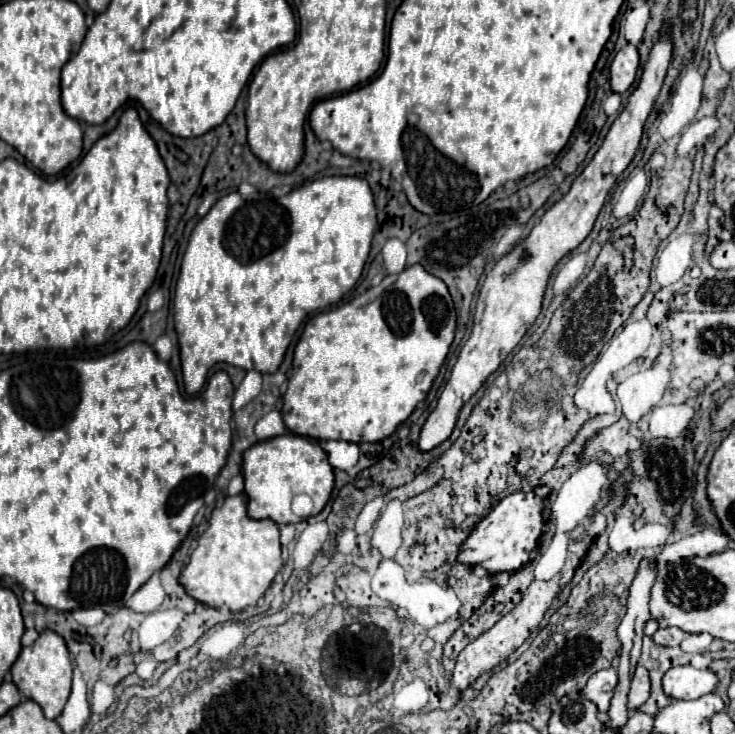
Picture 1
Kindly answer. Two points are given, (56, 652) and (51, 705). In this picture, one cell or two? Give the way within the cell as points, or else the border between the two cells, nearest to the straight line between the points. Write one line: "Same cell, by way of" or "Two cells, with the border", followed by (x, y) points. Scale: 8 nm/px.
Same cell, by way of (48, 676)

